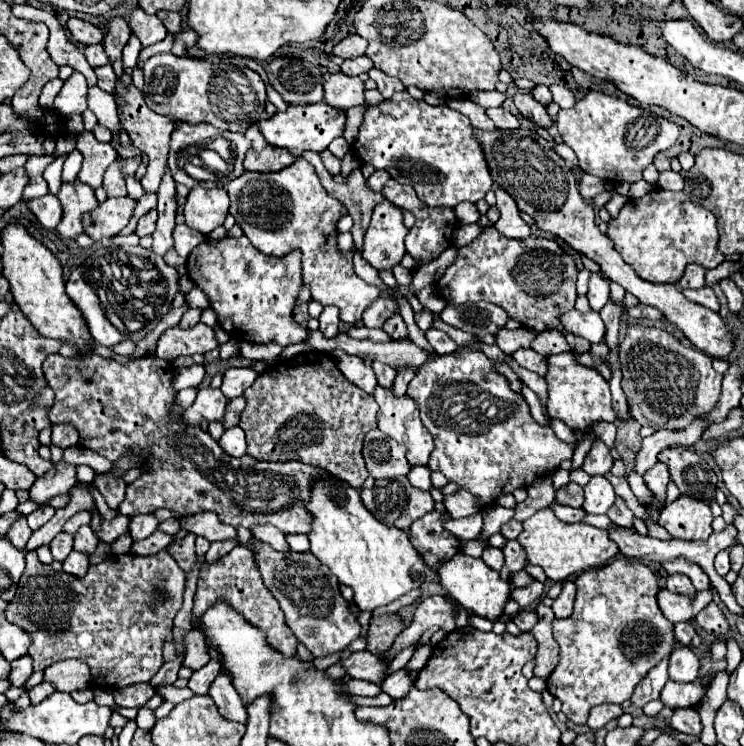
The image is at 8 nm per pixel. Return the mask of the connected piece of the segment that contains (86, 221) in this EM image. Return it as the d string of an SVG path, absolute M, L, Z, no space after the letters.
M128 196L124 198L108 198L104 204L98 204L92 212L82 216L84 234L92 240L102 240L120 234L120 230L128 224L136 202Z

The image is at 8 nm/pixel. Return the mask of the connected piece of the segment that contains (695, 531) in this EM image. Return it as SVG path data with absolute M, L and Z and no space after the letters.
M682 494L662 510L658 524L664 526L672 538L708 540L712 534L712 520L714 516L706 502Z

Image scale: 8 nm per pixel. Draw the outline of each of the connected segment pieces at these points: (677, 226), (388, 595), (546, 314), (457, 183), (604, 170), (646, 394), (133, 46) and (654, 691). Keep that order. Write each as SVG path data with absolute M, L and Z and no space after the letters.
M652 190L636 198L636 206L626 202L616 220L608 222L608 236L624 262L648 282L676 284L688 264L716 268L726 258L718 250L716 216L688 200L684 192Z
M320 476L314 480L306 508L312 514L312 528L308 532L310 552L338 576L340 584L354 590L354 600L360 610L386 606L424 582L426 564L412 548L408 532L378 522L364 508L360 490L348 482L336 476Z
M484 228L482 236L472 244L460 248L456 262L446 270L446 274L438 280L436 288L446 302L466 304L486 300L506 310L506 314L532 328L536 332L558 330L564 334L566 342L574 352L586 352L590 342L572 336L560 324L560 314L574 308L576 302L576 262L574 258L562 250L556 240L530 234L528 238L512 240L500 236L496 228Z
M406 90L366 110L352 150L362 162L388 170L396 182L412 186L428 206L454 208L464 200L478 202L492 186L492 176L470 120L448 106L430 106L424 100L416 100Z
M588 92L574 108L560 110L556 124L564 142L574 150L580 168L612 184L642 180L642 170L652 164L654 156L678 140L674 122L602 92Z
M630 326L626 332L626 338L618 344L618 356L622 366L622 388L628 398L628 406L632 408L632 416L642 426L654 426L670 428L670 430L682 430L688 424L692 424L698 416L710 412L714 404L720 398L720 386L722 376L714 372L712 358L696 348L686 348L678 338L668 334L660 328L646 328L646 326Z
M132 34L128 44L124 46L124 52L122 52L122 62L124 62L124 68L134 68L136 66L136 60L138 60L138 54L142 50L142 44L140 40Z
M668 658L662 659L660 664L656 664L656 668L648 672L644 680L640 680L640 684L636 684L636 692L632 694L632 704L642 708L650 700L660 698L666 680L668 680Z

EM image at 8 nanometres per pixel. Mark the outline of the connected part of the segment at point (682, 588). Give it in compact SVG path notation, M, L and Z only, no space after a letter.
M672 574L668 576L668 590L672 592L678 592L678 594L686 594L686 596L694 596L696 594L696 588L692 586L690 578L684 576L684 574Z

